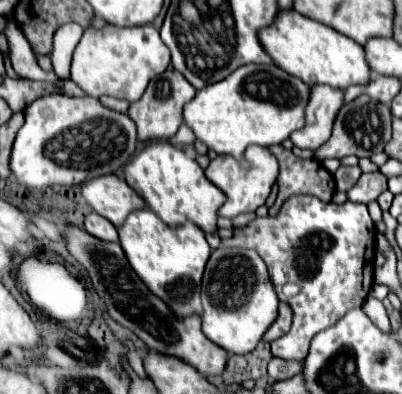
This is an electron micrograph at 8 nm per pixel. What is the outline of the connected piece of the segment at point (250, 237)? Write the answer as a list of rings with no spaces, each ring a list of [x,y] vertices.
[[[300,194],[292,196],[280,208],[276,218],[256,218],[246,228],[234,228],[234,236],[230,240],[222,240],[222,246],[236,246],[256,250],[268,266],[270,280],[280,302],[286,302],[292,312],[292,328],[288,334],[272,342],[272,354],[284,360],[304,360],[308,356],[308,348],[312,338],[324,328],[332,328],[336,320],[340,320],[346,312],[354,308],[362,308],[374,278],[374,252],[376,252],[376,226],[368,214],[366,204],[354,204],[346,200],[344,204],[322,202],[316,196]]]

